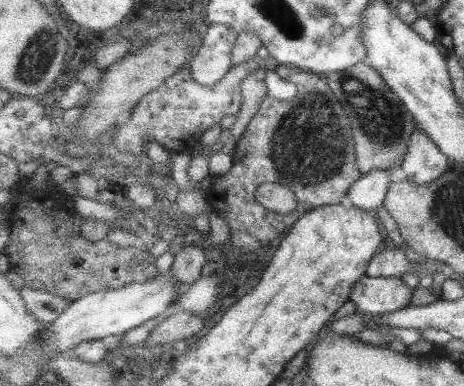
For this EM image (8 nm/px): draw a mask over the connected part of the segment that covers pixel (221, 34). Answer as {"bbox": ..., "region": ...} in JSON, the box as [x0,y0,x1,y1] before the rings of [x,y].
{"bbox":[190,23,238,86],"region":[[[212,23],[204,35],[204,44],[197,56],[191,59],[190,66],[194,78],[206,86],[223,82],[232,68],[234,45],[238,42],[238,33],[233,27]]]}

